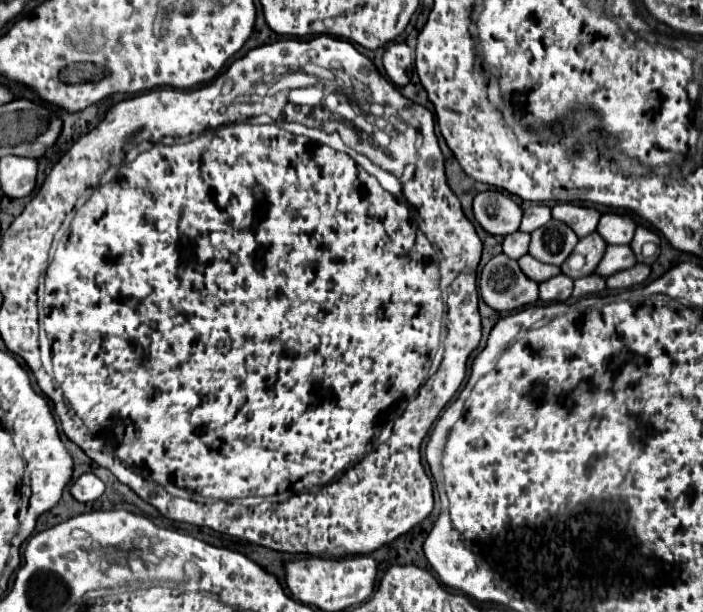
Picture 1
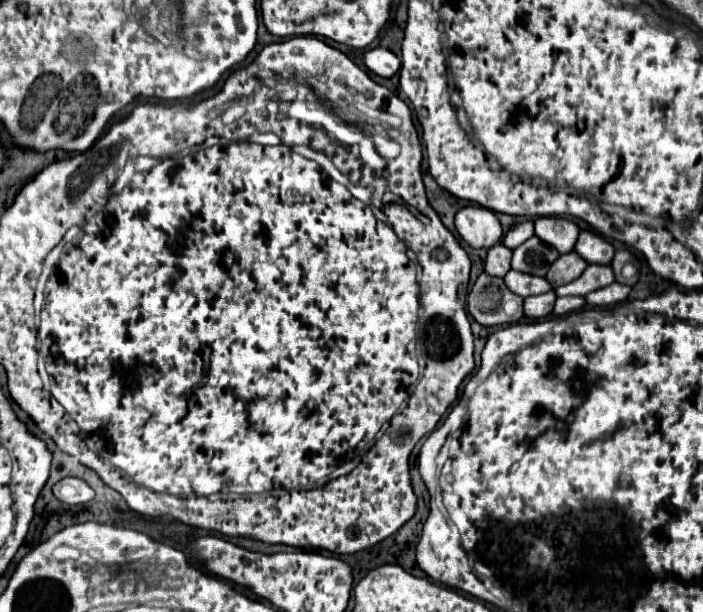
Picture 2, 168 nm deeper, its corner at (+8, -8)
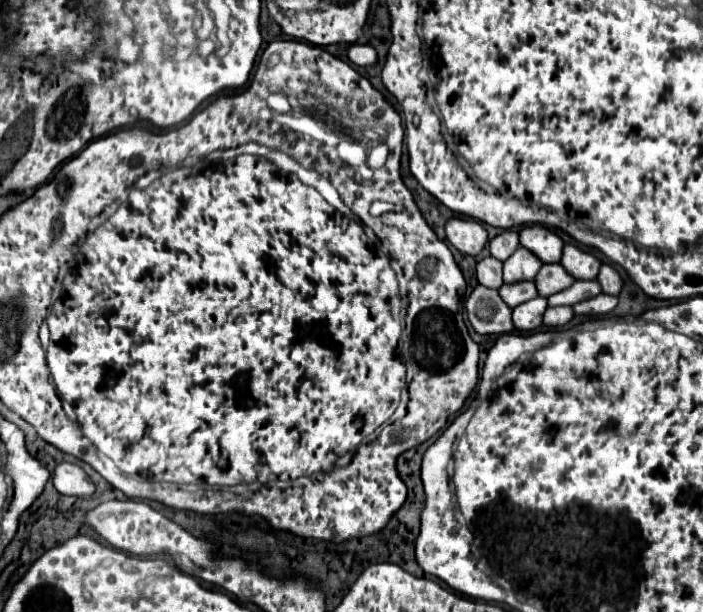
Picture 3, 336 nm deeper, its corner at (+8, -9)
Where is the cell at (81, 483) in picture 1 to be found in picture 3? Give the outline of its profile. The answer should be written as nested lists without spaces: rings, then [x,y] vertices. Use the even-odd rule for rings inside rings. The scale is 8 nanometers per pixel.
[[[69,462],[57,464],[51,478],[53,478],[55,490],[59,494],[65,494],[65,496],[87,498],[87,496],[91,496],[95,492],[93,482],[85,474],[85,470],[81,466],[77,466],[77,464],[69,464]]]

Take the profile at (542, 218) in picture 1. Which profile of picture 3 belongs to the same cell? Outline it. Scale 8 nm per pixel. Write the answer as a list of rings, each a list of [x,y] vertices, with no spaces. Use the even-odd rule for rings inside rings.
[[[505,230],[489,242],[489,252],[497,260],[507,260],[519,248],[519,236],[515,230]]]

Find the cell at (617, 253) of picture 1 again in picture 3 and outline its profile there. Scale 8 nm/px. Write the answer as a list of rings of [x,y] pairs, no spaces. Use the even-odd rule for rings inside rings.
[[[577,280],[573,282],[573,286],[549,296],[547,300],[549,300],[549,306],[573,306],[597,294],[601,294],[601,286],[597,280]]]

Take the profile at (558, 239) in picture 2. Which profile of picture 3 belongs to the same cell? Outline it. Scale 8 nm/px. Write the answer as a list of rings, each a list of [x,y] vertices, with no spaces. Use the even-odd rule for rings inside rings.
[[[529,226],[519,232],[519,246],[531,250],[543,264],[559,262],[563,252],[563,240],[543,226]]]

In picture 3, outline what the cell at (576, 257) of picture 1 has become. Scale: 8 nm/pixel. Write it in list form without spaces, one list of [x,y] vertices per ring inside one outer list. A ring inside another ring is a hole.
[[[543,264],[539,274],[535,276],[535,288],[543,298],[549,298],[551,294],[569,288],[573,282],[575,280],[563,270],[561,264]]]

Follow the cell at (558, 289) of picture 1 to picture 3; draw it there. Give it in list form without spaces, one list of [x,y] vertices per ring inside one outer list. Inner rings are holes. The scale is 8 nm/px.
[[[533,298],[529,302],[513,308],[513,326],[517,332],[533,332],[543,326],[543,312],[547,308],[547,298]]]

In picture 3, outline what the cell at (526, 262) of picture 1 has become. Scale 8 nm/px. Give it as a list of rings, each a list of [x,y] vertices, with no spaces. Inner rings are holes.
[[[517,282],[517,284],[503,284],[499,288],[499,296],[503,298],[503,302],[511,308],[531,300],[531,298],[537,298],[537,290],[535,290],[535,284],[533,282]]]

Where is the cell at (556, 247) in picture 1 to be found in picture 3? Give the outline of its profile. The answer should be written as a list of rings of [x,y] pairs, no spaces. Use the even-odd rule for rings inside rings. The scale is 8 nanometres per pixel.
[[[517,248],[511,258],[503,262],[503,282],[505,284],[515,284],[523,280],[533,280],[543,264],[539,258],[535,258],[529,250]]]

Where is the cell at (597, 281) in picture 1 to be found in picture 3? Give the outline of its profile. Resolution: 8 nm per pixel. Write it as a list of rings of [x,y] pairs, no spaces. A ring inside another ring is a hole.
[[[559,306],[559,308],[547,308],[543,324],[547,328],[561,328],[573,318],[573,310],[569,306]]]

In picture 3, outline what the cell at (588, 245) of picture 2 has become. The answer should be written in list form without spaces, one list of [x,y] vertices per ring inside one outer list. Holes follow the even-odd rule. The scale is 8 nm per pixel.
[[[575,244],[563,246],[563,268],[567,274],[571,274],[575,280],[595,280],[601,268],[601,262],[587,250],[581,250]]]

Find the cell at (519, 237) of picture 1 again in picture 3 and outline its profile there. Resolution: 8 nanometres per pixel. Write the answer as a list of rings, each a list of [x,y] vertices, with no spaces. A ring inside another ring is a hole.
[[[483,258],[479,264],[477,264],[477,282],[481,286],[489,286],[489,288],[499,288],[503,286],[503,276],[501,276],[501,268],[503,264],[495,258]]]

